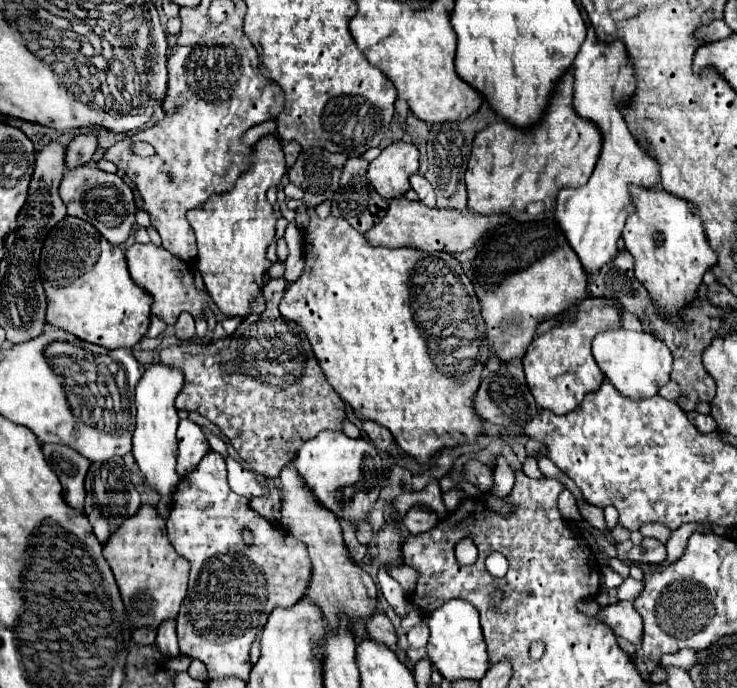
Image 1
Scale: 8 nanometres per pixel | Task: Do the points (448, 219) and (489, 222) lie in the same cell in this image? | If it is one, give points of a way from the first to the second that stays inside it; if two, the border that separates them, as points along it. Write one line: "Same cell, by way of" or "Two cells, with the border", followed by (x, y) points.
Same cell, by way of (454, 229)

